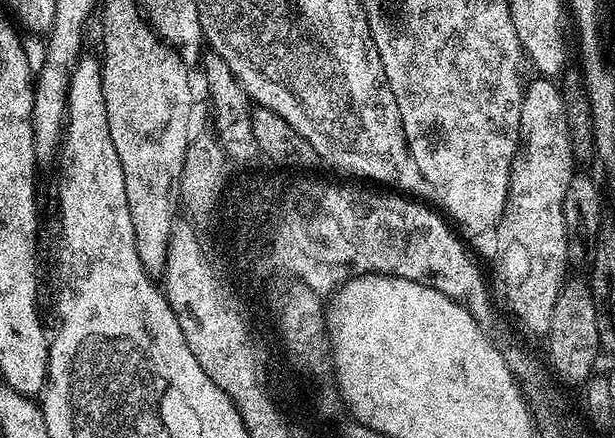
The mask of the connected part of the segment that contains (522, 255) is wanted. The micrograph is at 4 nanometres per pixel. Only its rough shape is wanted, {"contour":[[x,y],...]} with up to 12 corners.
{"contour":[[526,84],[500,220],[507,307],[539,337],[568,278],[567,100]]}

